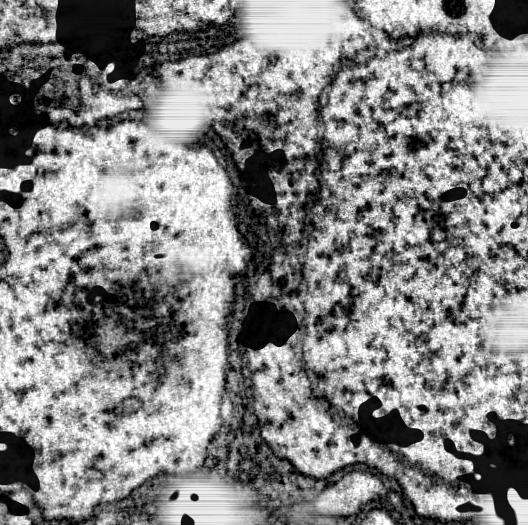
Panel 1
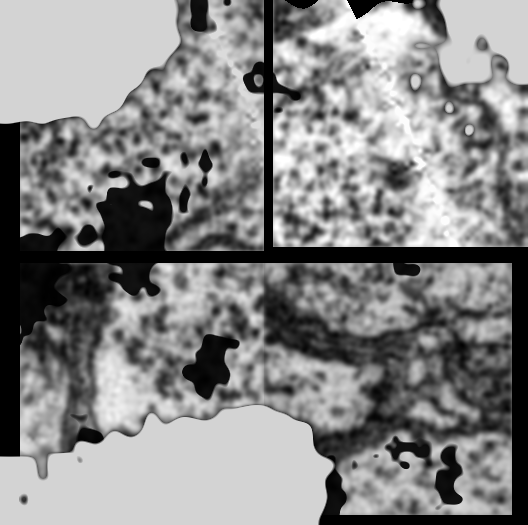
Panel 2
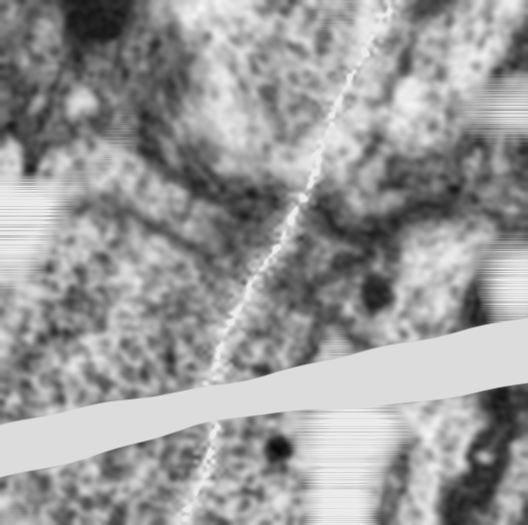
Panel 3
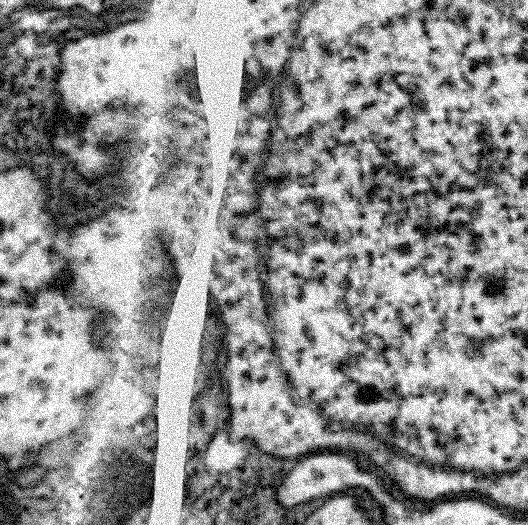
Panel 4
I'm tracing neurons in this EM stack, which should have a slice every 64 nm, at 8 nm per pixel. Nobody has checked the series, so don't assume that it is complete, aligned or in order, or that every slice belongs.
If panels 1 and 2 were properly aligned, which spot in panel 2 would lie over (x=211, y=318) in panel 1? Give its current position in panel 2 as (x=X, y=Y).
(x=99, y=359)

